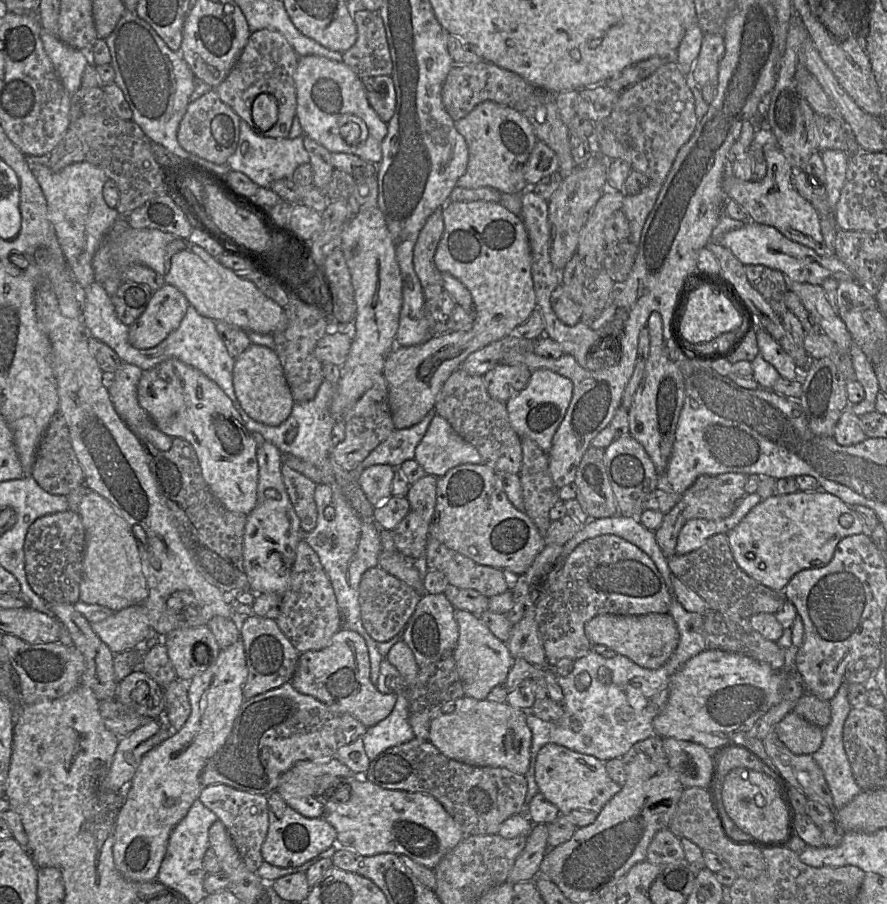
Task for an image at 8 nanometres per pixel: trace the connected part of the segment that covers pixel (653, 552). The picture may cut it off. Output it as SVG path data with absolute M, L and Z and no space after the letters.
M616 514L607 518L589 520L563 546L562 558L566 558L582 542L601 535L619 536L645 552L663 576L670 596L676 596L668 557L659 547L654 532L645 528L636 517Z

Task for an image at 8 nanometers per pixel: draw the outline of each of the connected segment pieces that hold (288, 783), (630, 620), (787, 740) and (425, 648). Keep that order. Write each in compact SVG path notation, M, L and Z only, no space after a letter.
M336 757L330 760L302 760L283 773L279 779L276 791L292 809L307 818L319 818L324 813L324 803L320 795L331 791L341 795L341 787L346 786L342 779L355 777L358 781L366 781L365 774L355 774Z
M670 613L600 614L588 621L584 630L592 645L604 645L647 669L662 667L673 655L680 640L677 624Z
M791 711L776 725L774 732L793 754L813 755L823 744L823 729Z
M422 594L402 634L402 641L413 652L419 668L428 666L441 659L444 655L453 653L459 638L459 629L454 617L454 610L455 608L449 600L449 594Z

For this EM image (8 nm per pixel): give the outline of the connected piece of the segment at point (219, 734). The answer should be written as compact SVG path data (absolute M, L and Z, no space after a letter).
M239 638L232 645L220 649L215 662L187 683L191 713L183 727L171 734L141 758L136 772L126 788L125 800L114 825L114 863L128 880L149 882L156 880L165 857L169 836L173 828L186 816L203 787L201 774L208 760L225 744L240 708L245 700L243 687L248 676L243 641Z

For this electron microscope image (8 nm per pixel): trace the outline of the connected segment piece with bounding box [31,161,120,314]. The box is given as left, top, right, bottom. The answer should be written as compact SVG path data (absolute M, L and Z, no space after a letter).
M87 161L70 164L59 172L52 171L44 164L32 164L31 170L45 196L48 219L76 283L76 300L83 314L85 289L95 281L93 257L104 235L120 217L117 210L109 208L103 198L103 186L109 178L100 168Z

